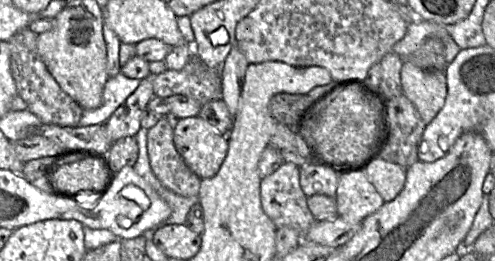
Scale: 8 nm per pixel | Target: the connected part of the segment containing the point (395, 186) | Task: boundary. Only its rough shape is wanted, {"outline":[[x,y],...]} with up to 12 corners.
{"outline":[[378,158],[366,176],[383,200],[402,191],[406,169]]}

